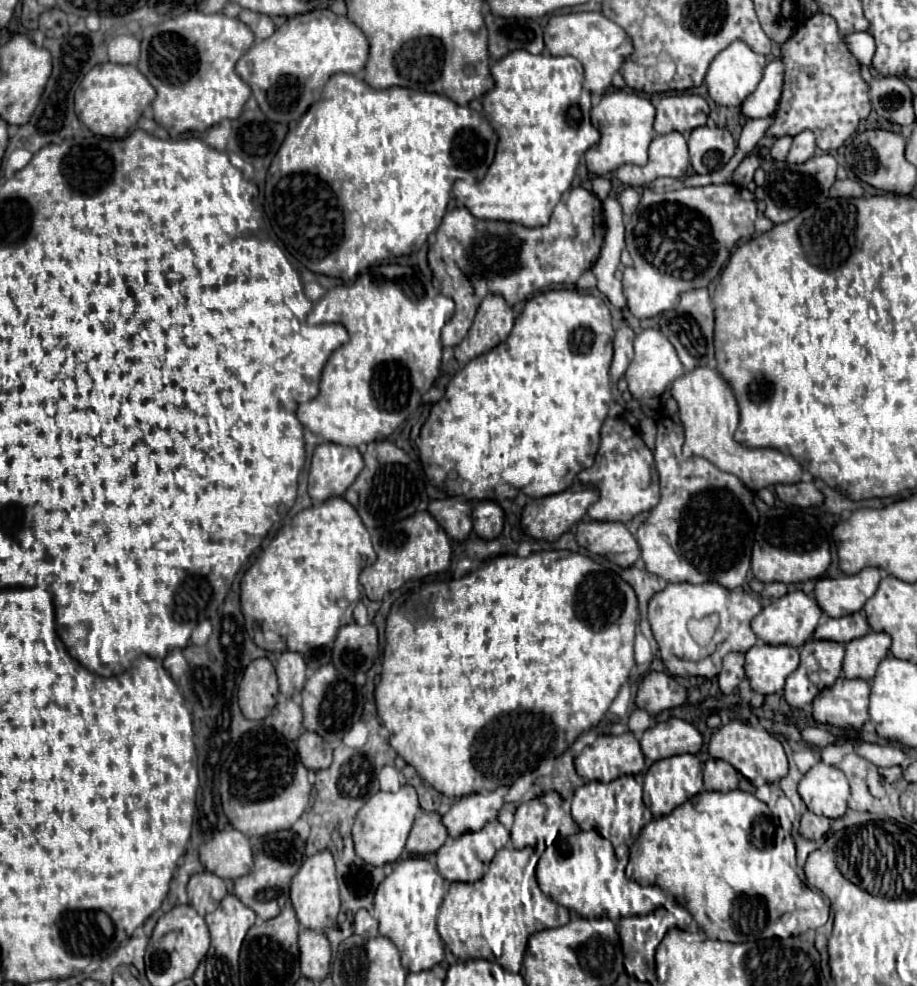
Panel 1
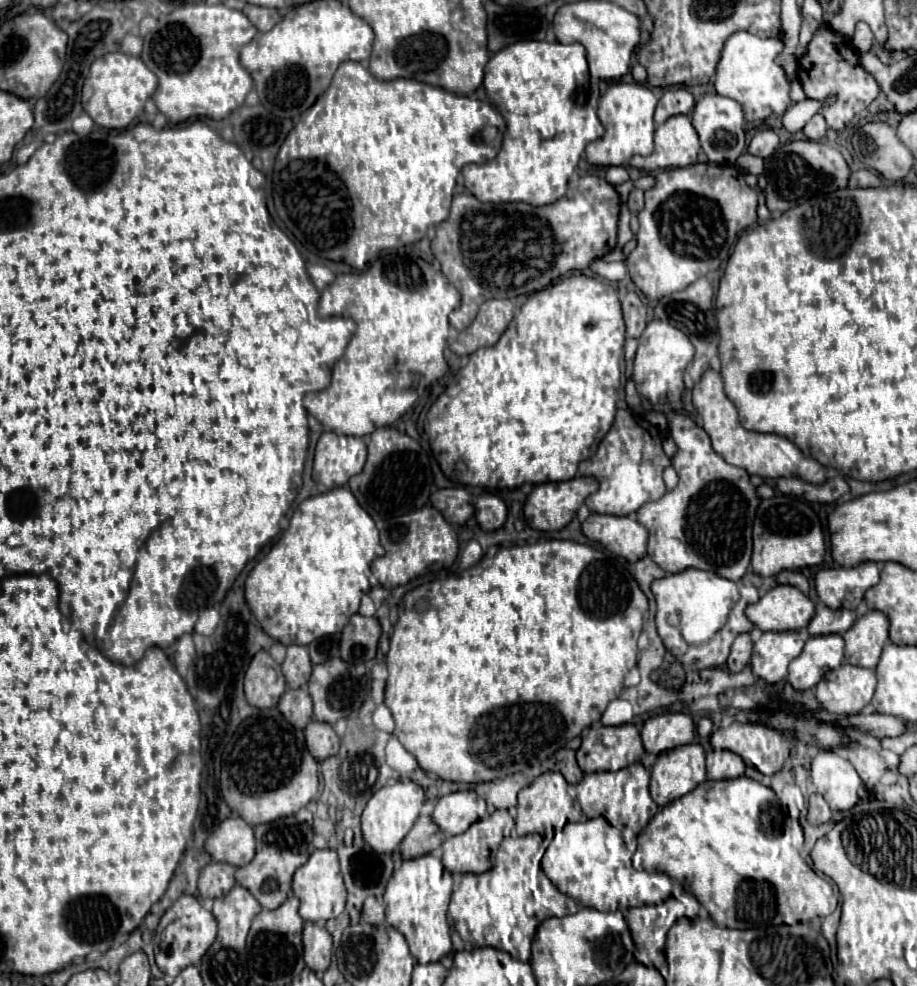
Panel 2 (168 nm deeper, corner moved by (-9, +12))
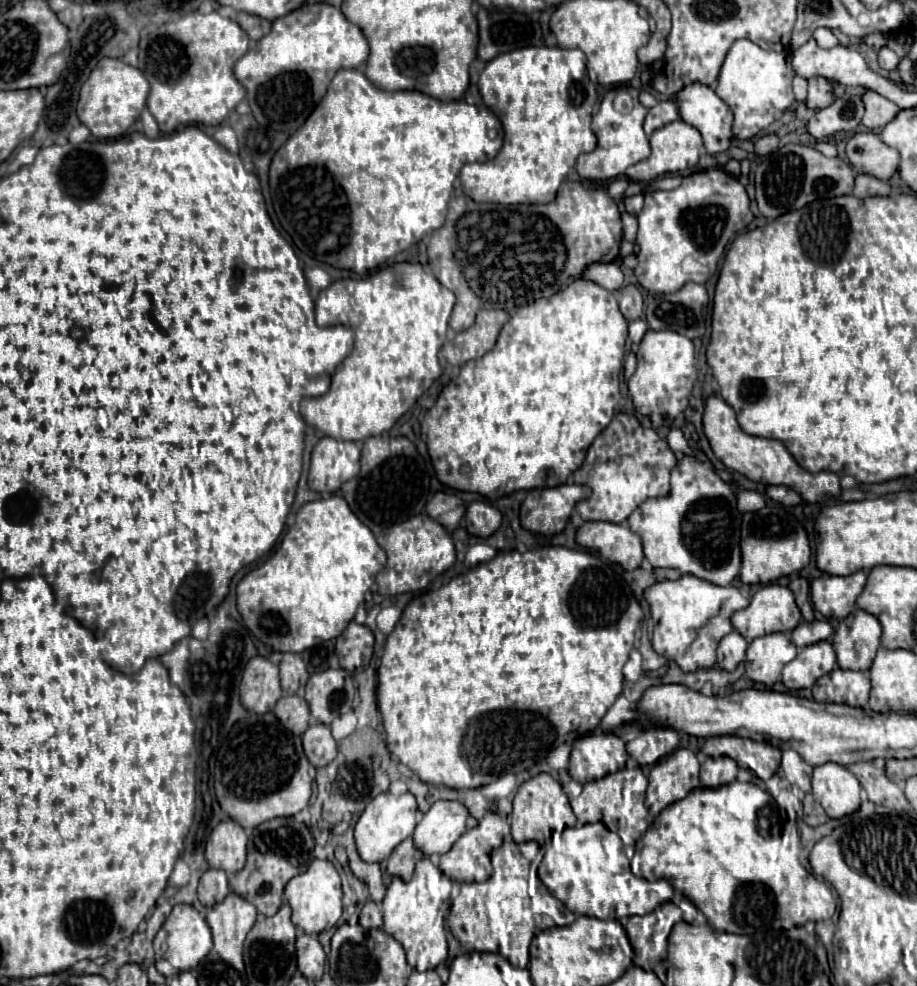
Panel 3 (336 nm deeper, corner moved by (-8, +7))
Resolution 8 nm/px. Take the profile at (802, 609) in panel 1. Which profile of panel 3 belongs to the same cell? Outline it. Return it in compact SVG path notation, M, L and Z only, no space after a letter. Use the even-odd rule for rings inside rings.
M767 584L751 600L745 610L733 614L733 628L745 636L747 642L761 634L791 632L803 620L795 596L787 586Z

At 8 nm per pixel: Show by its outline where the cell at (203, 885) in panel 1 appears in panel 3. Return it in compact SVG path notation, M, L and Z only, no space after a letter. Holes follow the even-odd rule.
M209 868L201 880L199 880L199 902L203 906L213 906L225 900L225 896L229 894L229 878L223 870L215 870Z

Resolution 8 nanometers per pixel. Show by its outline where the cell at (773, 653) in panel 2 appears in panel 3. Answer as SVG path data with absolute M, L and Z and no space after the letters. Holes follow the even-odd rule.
M777 632L755 638L749 644L745 658L745 674L753 682L773 686L781 678L781 670L787 662L797 656L797 646L793 646L789 634Z

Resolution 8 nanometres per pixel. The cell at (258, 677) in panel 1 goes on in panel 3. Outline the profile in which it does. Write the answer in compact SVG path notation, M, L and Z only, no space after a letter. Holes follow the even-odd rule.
M263 656L251 658L241 680L241 704L247 710L265 714L275 708L281 696L277 666Z

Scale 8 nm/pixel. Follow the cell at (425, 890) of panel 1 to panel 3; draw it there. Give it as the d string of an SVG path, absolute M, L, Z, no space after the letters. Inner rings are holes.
M423 858L415 866L415 874L409 882L393 878L383 898L383 930L393 936L407 952L407 962L415 970L437 968L447 960L447 936L445 936L445 916L451 906L451 880L441 874L429 858Z

